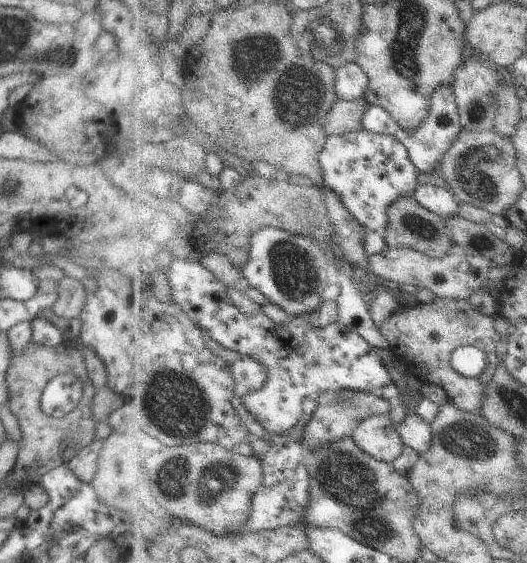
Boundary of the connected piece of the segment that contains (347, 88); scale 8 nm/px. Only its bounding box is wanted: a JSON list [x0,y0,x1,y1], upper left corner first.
[336,63,371,101]

